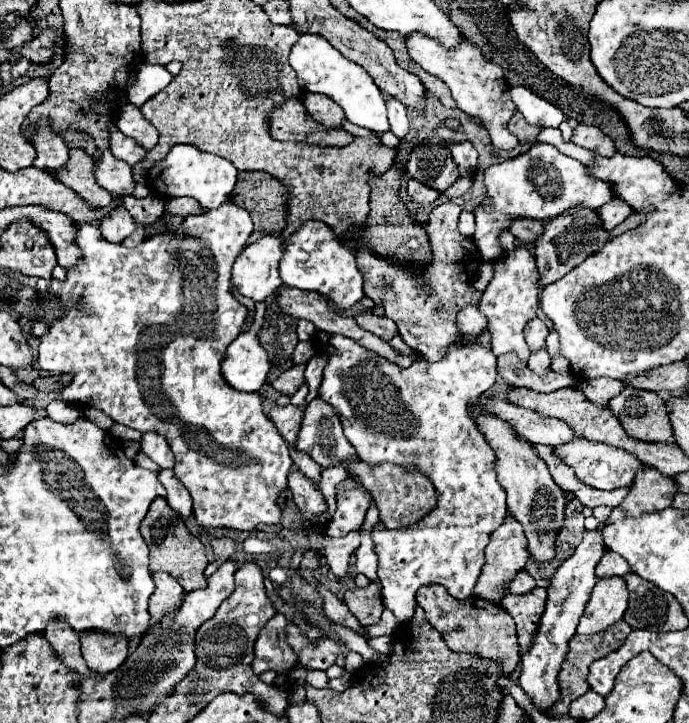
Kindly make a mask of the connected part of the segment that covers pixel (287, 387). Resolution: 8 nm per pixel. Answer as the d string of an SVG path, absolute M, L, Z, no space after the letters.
M293 365L291 369L283 371L275 381L273 387L283 395L295 395L295 391L305 383L305 365Z

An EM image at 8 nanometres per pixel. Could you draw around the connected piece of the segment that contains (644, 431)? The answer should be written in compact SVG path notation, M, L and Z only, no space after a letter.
M625 387L609 401L609 407L629 437L649 443L673 443L673 429L659 393Z

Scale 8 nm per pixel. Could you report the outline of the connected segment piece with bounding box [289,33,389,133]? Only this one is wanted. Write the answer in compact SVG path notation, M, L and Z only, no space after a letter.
M309 33L301 35L299 41L291 49L289 63L297 73L301 91L327 95L343 109L347 121L351 121L353 125L359 125L359 127L365 127L377 133L389 131L385 95L379 91L379 87L373 83L367 71L363 71L357 63L343 59L343 55L339 55L339 51L335 51L331 43L327 43L323 37L309 35Z

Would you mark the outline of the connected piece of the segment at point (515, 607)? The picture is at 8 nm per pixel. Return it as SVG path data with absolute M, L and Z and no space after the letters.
M535 587L525 595L509 595L503 599L503 609L513 617L517 625L517 637L521 653L531 647L531 639L539 627L539 619L545 611L547 593L543 587Z

